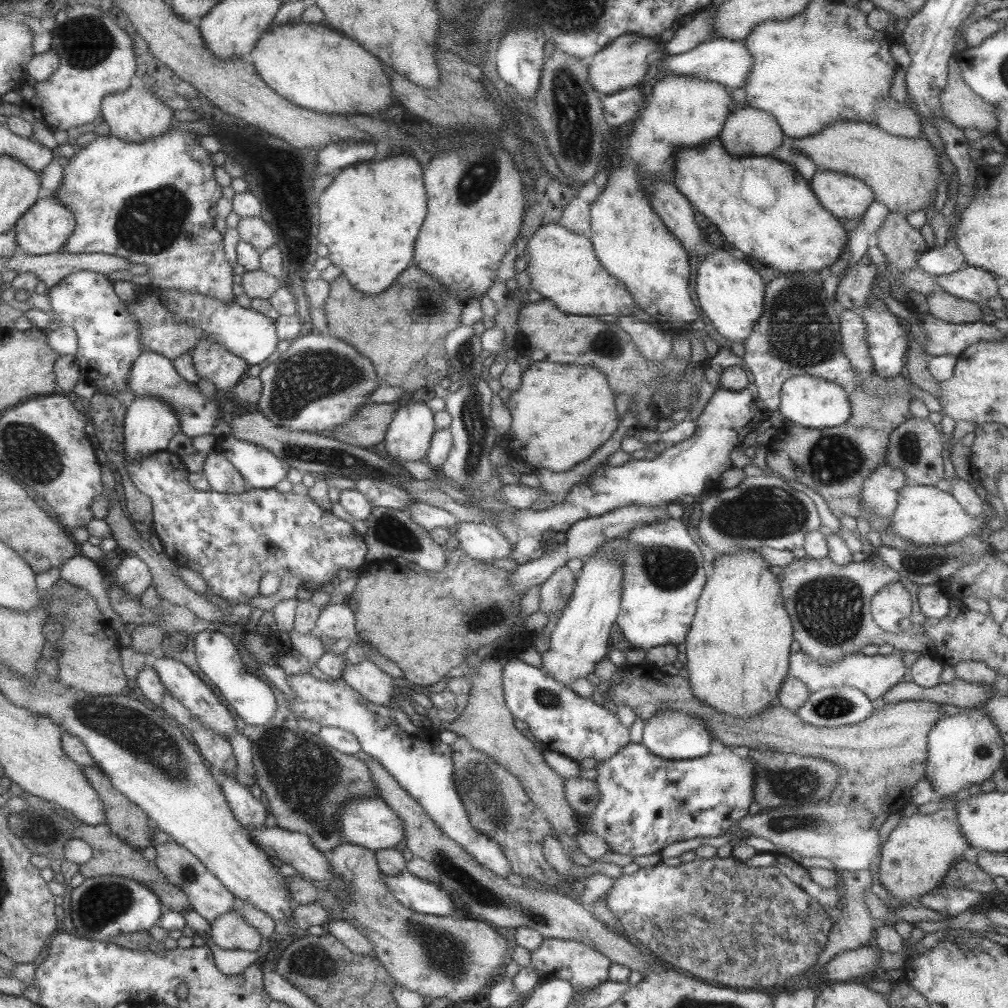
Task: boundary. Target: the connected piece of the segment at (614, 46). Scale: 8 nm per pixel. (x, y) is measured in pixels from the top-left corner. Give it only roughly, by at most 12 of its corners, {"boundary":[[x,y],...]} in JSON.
{"boundary":[[624,34],[587,64],[592,87],[638,86],[664,58],[659,39]]}

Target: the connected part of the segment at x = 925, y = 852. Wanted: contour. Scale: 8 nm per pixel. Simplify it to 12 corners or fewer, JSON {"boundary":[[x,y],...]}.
{"boundary":[[958,812],[902,817],[879,880],[915,905],[970,847]]}

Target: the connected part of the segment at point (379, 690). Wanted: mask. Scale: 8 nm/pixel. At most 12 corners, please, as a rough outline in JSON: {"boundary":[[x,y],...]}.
{"boundary":[[369,659],[341,679],[368,701],[390,705],[395,679]]}

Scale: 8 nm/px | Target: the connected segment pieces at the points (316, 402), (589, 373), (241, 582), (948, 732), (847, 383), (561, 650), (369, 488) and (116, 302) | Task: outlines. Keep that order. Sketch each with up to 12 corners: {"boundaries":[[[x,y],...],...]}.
{"boundaries":[[[317,331],[262,368],[259,412],[319,434],[381,385],[368,357]],[[531,361],[504,400],[510,458],[555,473],[618,428],[596,367]],[[124,462],[153,532],[231,605],[287,572],[319,591],[368,544],[310,495],[196,490]],[[977,707],[930,729],[935,798],[988,780],[1005,759]],[[803,273],[765,286],[743,344],[758,398],[779,410],[800,374],[910,393],[902,374],[860,378],[844,354],[840,311]],[[593,555],[542,669],[566,687],[607,659],[623,560]],[[358,476],[356,489],[373,507],[408,512],[416,502],[406,489]],[[108,276],[48,287],[77,333],[75,358],[97,389],[126,391],[140,356],[136,317]]]}

